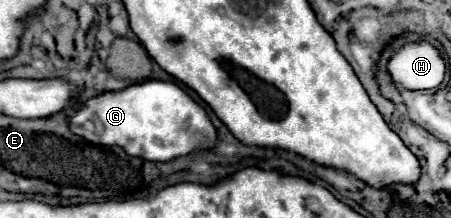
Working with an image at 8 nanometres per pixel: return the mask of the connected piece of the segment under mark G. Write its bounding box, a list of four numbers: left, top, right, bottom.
[70,79,216,163]

